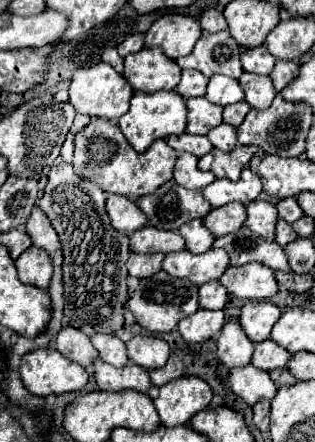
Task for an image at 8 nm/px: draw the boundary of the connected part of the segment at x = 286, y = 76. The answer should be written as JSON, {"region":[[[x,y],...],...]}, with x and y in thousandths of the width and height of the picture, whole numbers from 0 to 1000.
{"region":[[[876,138],[870,161],[857,165],[870,201],[889,210],[908,192],[921,192],[946,174],[946,143],[933,138]]]}

